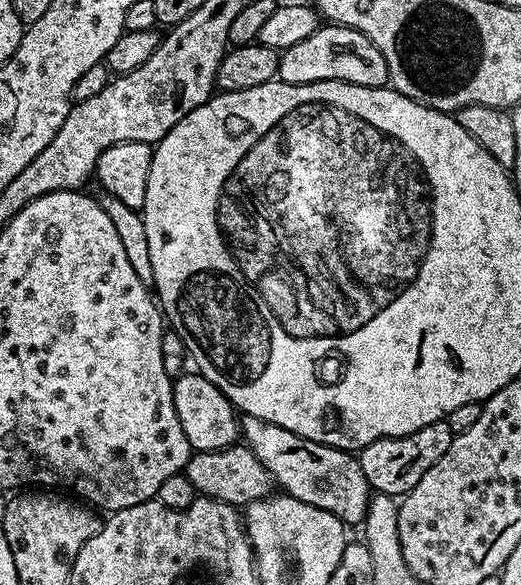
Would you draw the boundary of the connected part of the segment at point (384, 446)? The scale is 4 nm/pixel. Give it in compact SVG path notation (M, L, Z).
M445 420L427 424L427 428L419 428L419 432L411 432L407 436L380 438L359 451L361 471L376 493L404 496L419 484L419 480L423 480L423 472L427 472L427 468L431 468L447 448L451 448L453 438L454 434Z

